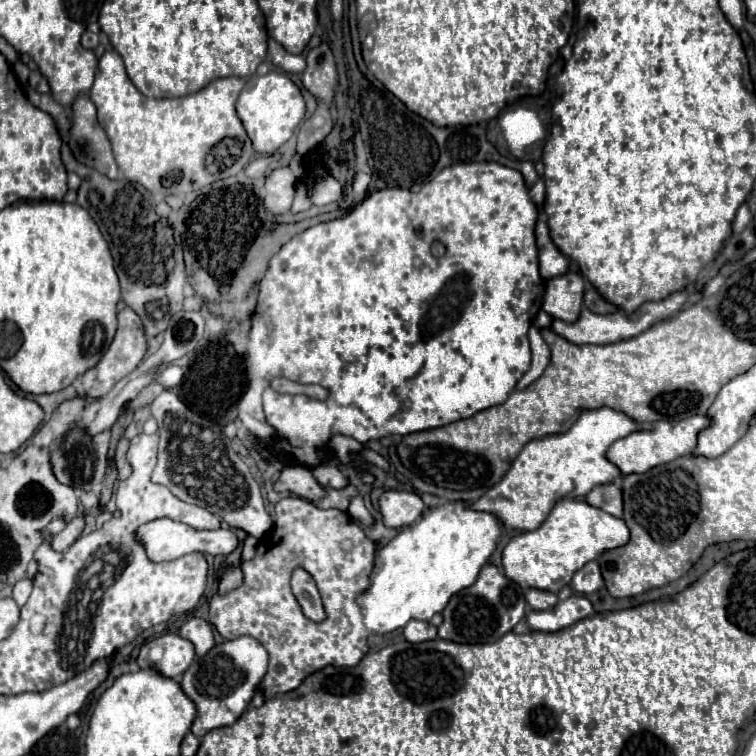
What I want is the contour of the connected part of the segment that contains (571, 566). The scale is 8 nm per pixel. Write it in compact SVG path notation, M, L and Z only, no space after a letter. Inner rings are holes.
M563 498L559 500L547 520L541 524L541 528L533 532L523 532L517 534L503 550L503 570L507 578L515 580L521 588L539 588L539 590L549 590L549 592L559 592L563 586L571 584L571 578L577 570L581 570L587 562L597 560L603 552L615 550L619 546L625 546L629 542L629 528L621 518L615 518L601 508L595 508L587 504L585 500L571 500Z

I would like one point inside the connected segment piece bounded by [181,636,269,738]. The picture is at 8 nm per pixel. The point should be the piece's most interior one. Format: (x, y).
(221, 697)

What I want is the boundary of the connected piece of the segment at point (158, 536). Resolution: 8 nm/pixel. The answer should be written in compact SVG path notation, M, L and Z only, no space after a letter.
M157 518L147 524L141 524L135 530L135 540L145 548L145 554L151 562L171 562L191 552L211 554L211 556L227 556L237 546L237 536L229 528L217 528L217 530L197 530L189 524L171 520L171 518Z

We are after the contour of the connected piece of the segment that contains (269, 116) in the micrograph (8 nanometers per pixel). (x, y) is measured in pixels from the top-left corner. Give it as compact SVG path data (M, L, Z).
M281 72L251 76L237 98L237 116L241 118L245 132L253 142L253 148L259 154L269 156L275 154L293 136L293 130L305 116L305 100L299 88Z

